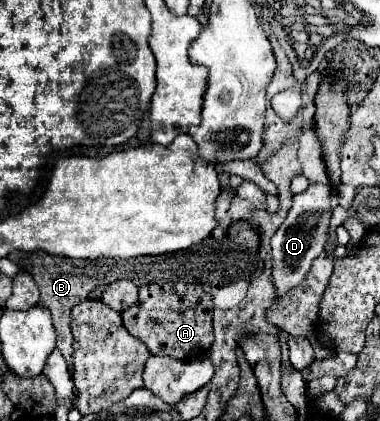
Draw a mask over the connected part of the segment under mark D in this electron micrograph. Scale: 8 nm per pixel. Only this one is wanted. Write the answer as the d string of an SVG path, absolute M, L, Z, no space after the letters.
M311 184L303 194L293 196L293 206L279 226L275 236L271 238L273 248L273 284L275 294L283 296L291 288L299 286L305 274L311 268L311 262L325 250L329 238L329 222L335 206L335 192L329 184Z

